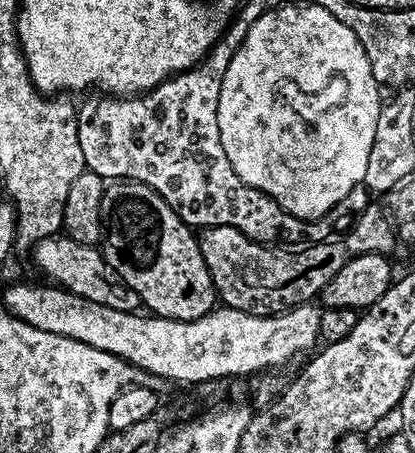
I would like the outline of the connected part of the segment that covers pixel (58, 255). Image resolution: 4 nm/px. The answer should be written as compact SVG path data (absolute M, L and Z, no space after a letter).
M56 234L39 240L31 255L36 266L46 275L44 277L68 292L122 312L134 312L142 307L140 296L133 289L114 280L102 251L94 245L79 244L73 239Z

